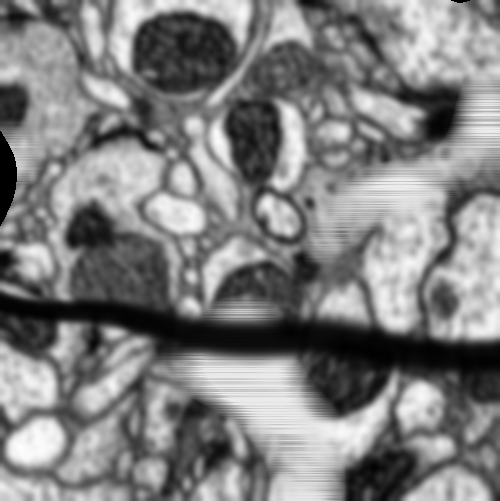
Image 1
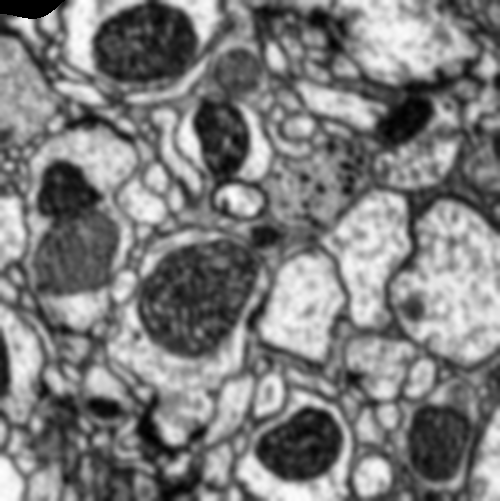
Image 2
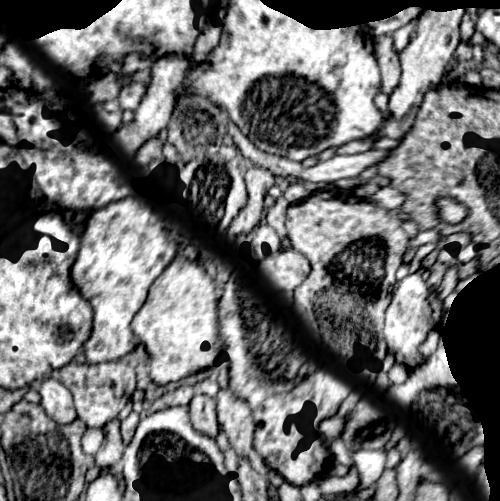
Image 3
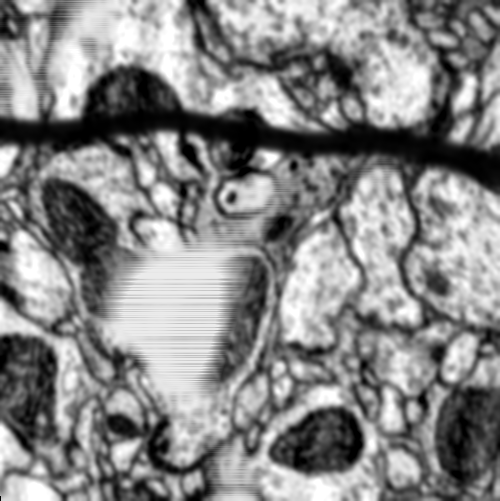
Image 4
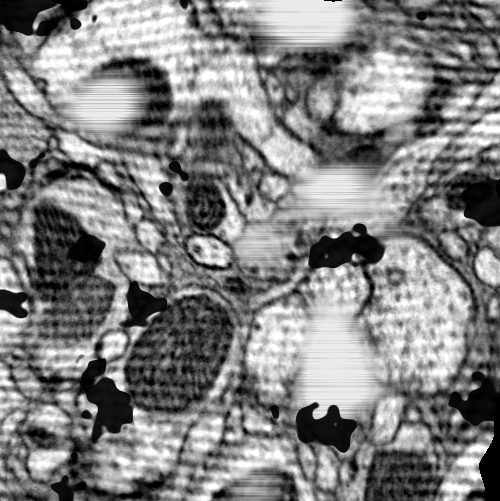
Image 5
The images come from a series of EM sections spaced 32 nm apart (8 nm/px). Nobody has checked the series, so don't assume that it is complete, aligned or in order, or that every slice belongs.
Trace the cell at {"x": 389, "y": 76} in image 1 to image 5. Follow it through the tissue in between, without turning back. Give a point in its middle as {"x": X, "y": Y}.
{"x": 321, "y": 104}

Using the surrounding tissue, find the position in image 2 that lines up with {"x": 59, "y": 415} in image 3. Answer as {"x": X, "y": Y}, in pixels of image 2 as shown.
{"x": 421, "y": 390}

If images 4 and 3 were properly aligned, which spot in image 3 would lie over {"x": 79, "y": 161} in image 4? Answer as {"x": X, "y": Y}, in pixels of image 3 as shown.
{"x": 343, "y": 215}

